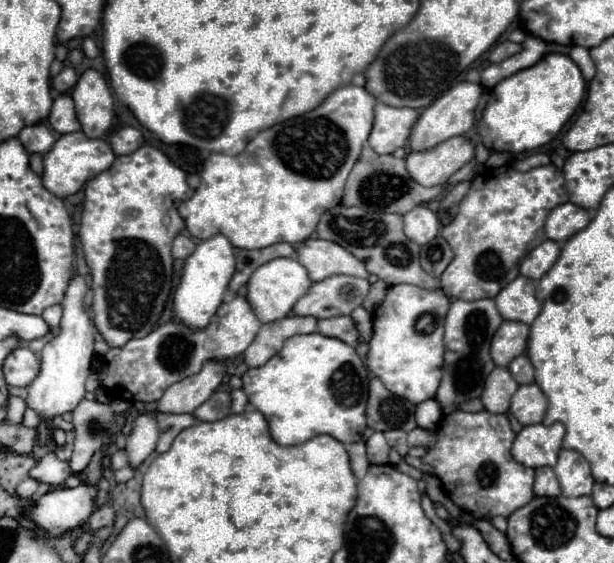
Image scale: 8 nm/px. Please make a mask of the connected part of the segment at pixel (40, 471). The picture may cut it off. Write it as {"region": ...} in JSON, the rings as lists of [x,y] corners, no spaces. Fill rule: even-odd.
{"region":[[[47,453],[41,459],[37,459],[29,475],[39,483],[47,483],[49,491],[57,491],[57,489],[65,489],[63,483],[71,475],[71,469],[69,469],[69,461],[61,461],[57,459],[55,453]]]}

